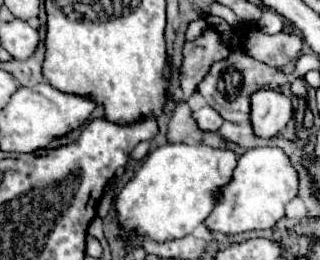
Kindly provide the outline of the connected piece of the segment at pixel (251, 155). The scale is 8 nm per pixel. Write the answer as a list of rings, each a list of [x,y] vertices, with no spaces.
[[[275,147],[249,149],[237,161],[231,179],[215,193],[217,203],[209,217],[205,219],[205,227],[213,233],[245,233],[253,229],[269,229],[283,215],[285,205],[297,195],[297,173],[291,167],[287,155]]]

